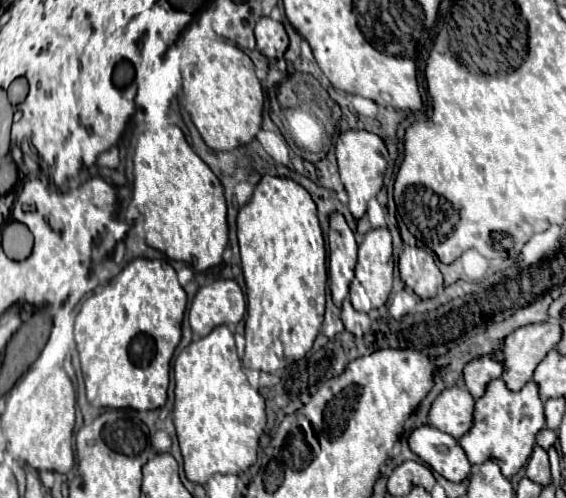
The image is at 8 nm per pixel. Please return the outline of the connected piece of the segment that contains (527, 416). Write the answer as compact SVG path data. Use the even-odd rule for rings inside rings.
M503 379L489 383L487 393L475 403L475 421L467 435L459 439L471 465L479 465L487 459L497 459L505 477L513 477L529 459L537 433L545 429L543 401L539 399L537 383L529 381L521 391L509 391Z

